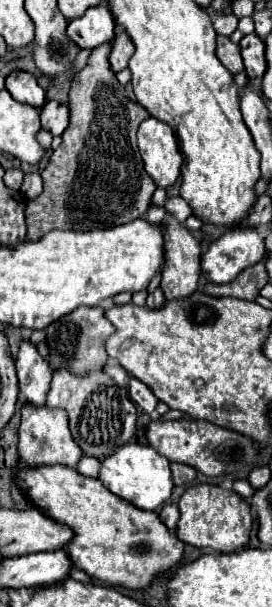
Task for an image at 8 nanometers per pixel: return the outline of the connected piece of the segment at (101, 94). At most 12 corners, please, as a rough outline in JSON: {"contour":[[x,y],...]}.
{"contour":[[95,47],[27,203],[27,241],[143,217],[149,115]]}

